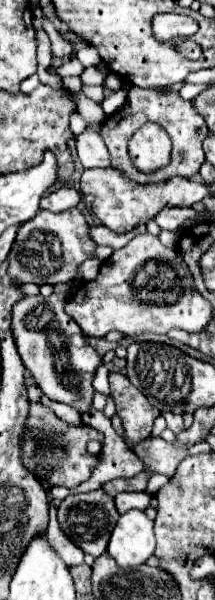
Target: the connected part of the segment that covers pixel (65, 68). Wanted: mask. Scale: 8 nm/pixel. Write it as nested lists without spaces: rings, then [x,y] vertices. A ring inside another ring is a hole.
[[[77,58],[71,59],[61,67],[55,68],[50,66],[48,68],[48,71],[58,73],[62,78],[67,76],[80,76],[83,70],[84,66],[79,62]]]

